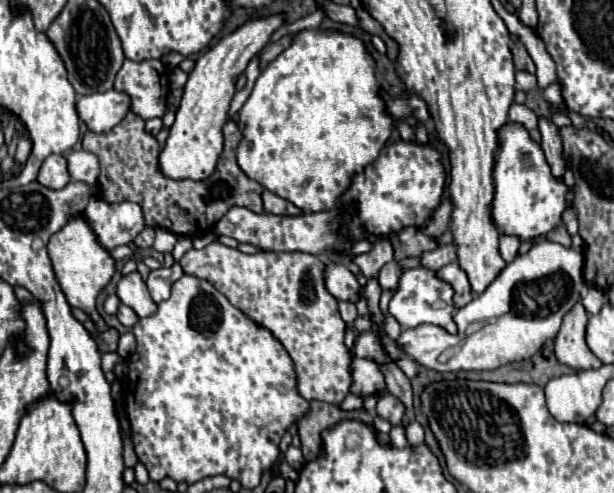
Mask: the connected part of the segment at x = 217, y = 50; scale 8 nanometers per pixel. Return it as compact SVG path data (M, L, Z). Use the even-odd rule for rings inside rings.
M270 16L264 20L252 20L224 36L216 46L212 46L204 56L196 60L194 70L188 76L180 106L176 110L176 120L168 130L166 144L158 156L160 172L172 180L206 180L222 152L222 126L228 118L230 100L236 94L236 78L242 74L252 56L256 56L272 32L282 26L282 16Z

